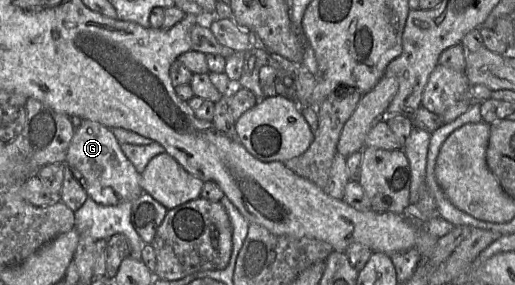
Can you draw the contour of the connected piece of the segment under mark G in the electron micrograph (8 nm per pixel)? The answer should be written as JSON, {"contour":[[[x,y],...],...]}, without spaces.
{"contour":[[[85,120],[75,129],[64,164],[81,180],[88,197],[100,205],[116,206],[134,201],[143,193],[141,174],[125,157],[111,129],[98,122]]]}

